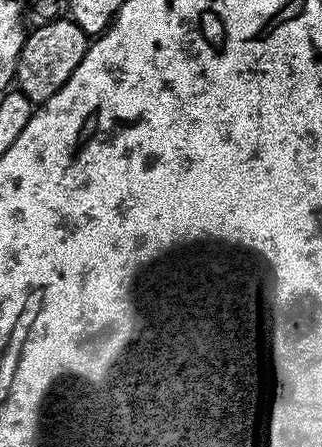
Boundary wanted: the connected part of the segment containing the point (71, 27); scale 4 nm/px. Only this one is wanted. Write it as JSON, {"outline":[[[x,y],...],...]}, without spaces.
{"outline":[[[59,18],[39,24],[27,35],[24,46],[20,50],[18,59],[18,71],[16,73],[16,88],[30,99],[30,103],[40,106],[52,94],[56,94],[59,88],[72,78],[76,66],[84,58],[84,54],[90,49],[91,41],[84,30],[76,26],[76,22],[69,18]]]}

